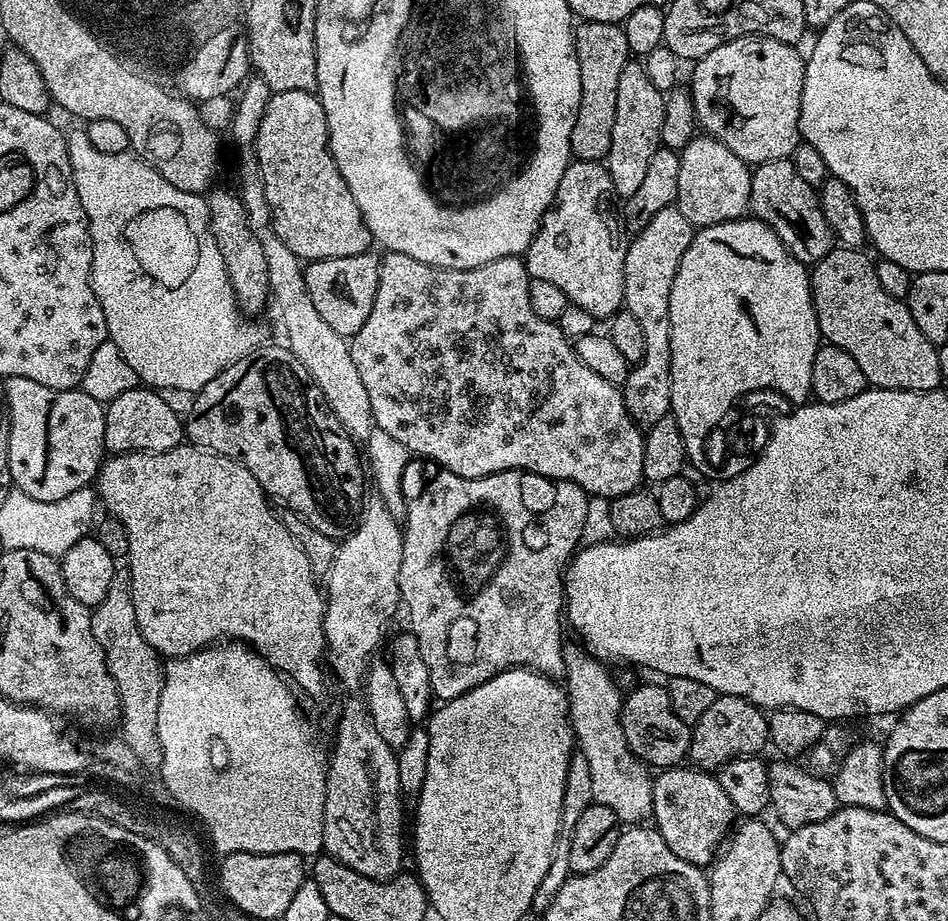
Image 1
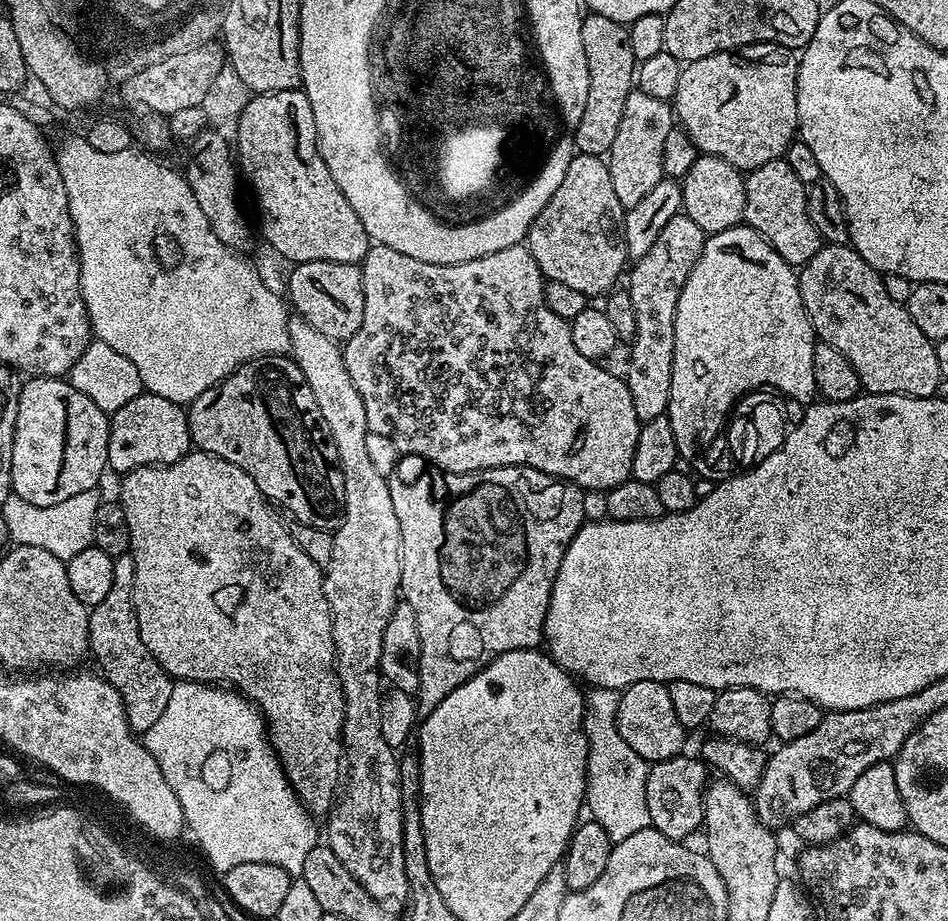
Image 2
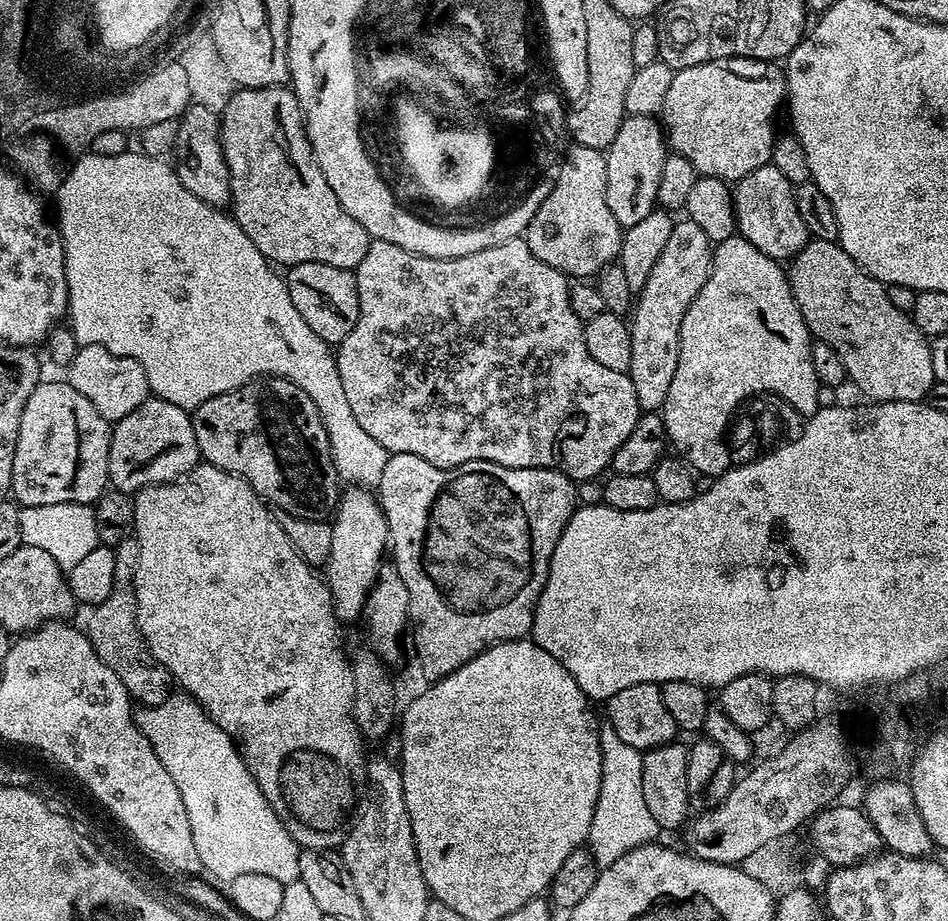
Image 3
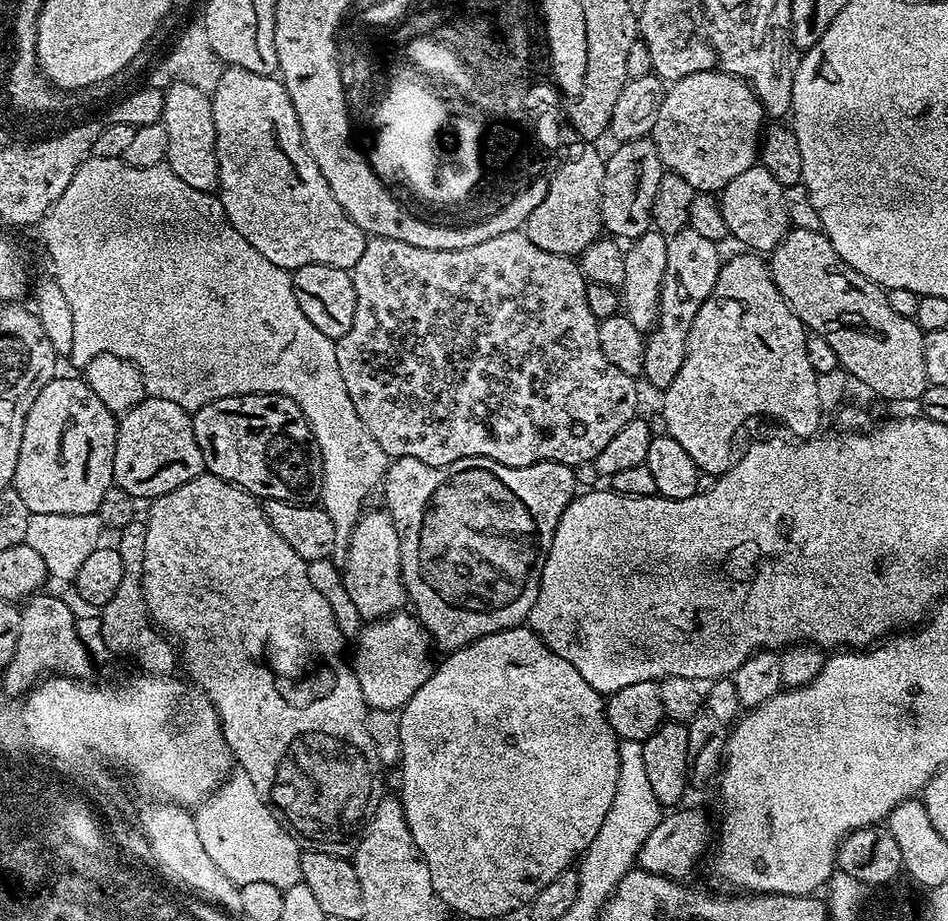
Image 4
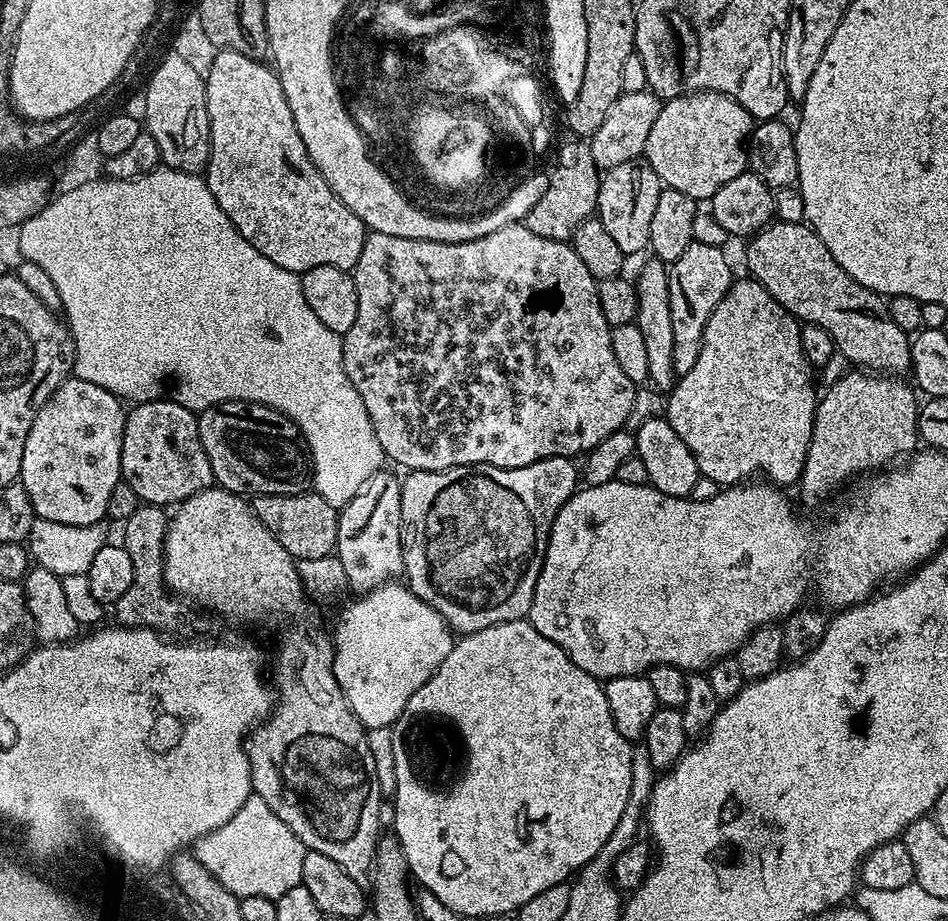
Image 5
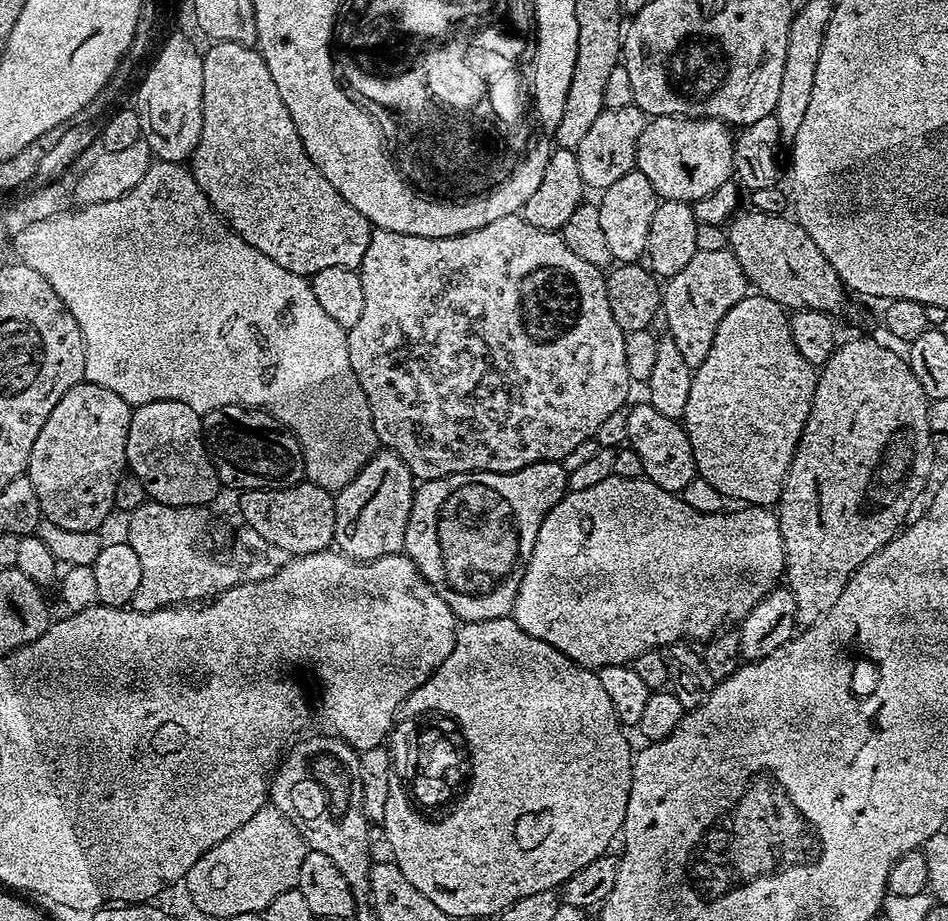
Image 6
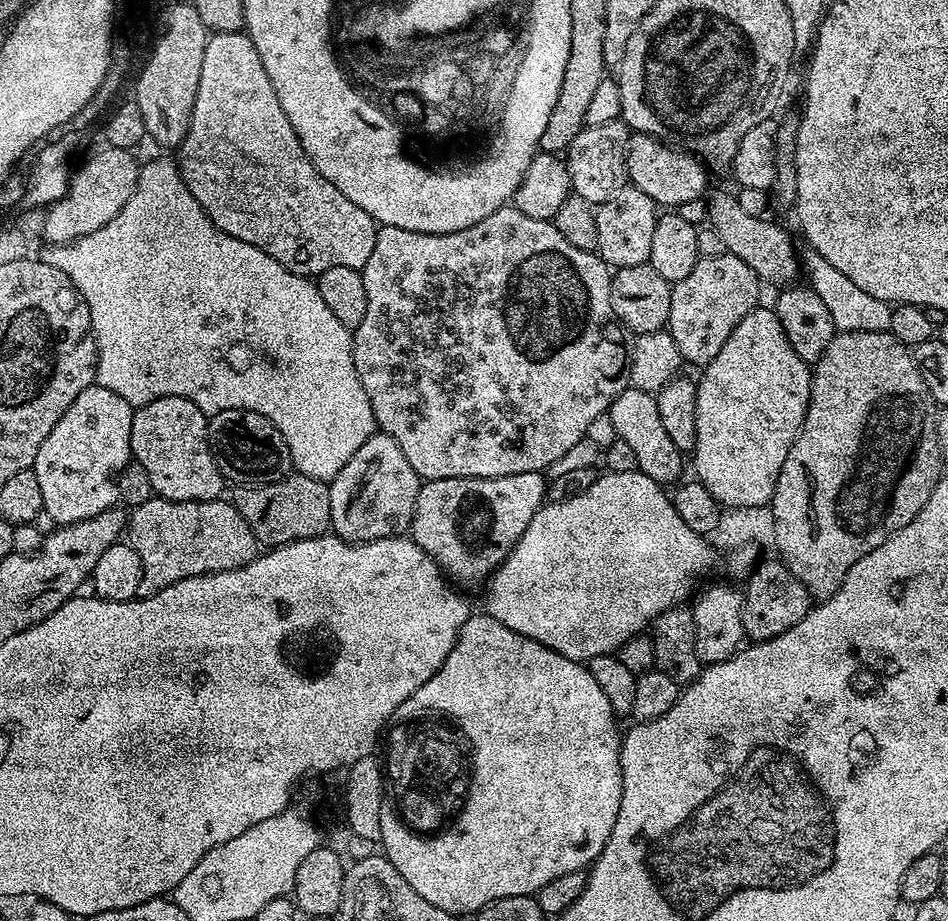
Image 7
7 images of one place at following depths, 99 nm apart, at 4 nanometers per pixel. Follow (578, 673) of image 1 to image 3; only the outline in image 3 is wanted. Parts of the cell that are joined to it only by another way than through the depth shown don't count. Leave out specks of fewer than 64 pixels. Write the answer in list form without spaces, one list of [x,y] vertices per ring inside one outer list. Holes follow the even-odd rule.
[[[611,726],[601,727],[600,749],[602,750],[602,786],[598,806],[594,806],[594,818],[590,822],[586,844],[596,859],[596,865],[600,868],[609,868],[614,861],[622,858],[622,854],[643,844],[653,843],[659,837],[656,835],[661,835],[662,830],[658,822],[654,822],[654,817],[650,815],[650,810],[646,807],[646,798],[642,795],[644,752],[634,746],[629,746],[627,742],[622,742],[622,738],[618,738],[618,734]]]

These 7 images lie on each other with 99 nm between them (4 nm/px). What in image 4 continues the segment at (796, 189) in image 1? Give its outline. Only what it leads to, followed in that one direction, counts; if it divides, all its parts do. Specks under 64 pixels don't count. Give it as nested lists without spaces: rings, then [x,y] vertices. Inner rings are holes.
[[[760,163],[752,165],[750,170],[738,174],[718,193],[722,218],[726,218],[726,230],[729,237],[737,240],[740,246],[756,254],[770,254],[782,242],[782,238],[790,225],[786,214],[786,194],[783,186],[770,174],[770,170],[763,168]]]

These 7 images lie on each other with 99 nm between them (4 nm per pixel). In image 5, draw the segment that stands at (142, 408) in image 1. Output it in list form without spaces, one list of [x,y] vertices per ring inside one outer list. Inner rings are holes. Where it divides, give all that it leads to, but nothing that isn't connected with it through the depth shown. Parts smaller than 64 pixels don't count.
[[[148,400],[145,404],[136,404],[135,407],[125,415],[124,418],[124,437],[122,438],[122,466],[120,467],[120,475],[122,480],[129,484],[136,493],[140,502],[146,504],[154,504],[157,506],[179,505],[180,501],[190,498],[194,494],[198,494],[202,490],[213,487],[212,467],[210,466],[210,458],[206,458],[206,450],[200,441],[200,421],[197,413],[190,411],[186,406],[178,406],[178,402],[173,400]]]

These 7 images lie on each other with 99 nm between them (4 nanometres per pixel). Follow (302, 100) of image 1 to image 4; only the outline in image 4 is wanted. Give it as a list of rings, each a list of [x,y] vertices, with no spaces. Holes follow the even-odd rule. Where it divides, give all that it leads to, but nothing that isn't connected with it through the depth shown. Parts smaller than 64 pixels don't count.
[[[225,67],[212,93],[212,117],[216,135],[216,161],[218,162],[218,199],[226,218],[274,266],[295,270],[302,266],[321,264],[351,269],[362,258],[366,234],[338,206],[334,190],[326,186],[318,162],[306,150],[294,102],[284,89],[283,80],[276,76],[254,74],[250,70]]]

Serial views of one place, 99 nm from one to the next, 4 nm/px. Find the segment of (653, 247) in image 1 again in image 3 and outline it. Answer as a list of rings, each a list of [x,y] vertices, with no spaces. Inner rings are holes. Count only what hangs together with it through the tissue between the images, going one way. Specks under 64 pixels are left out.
[[[677,219],[670,230],[670,239],[658,262],[654,262],[654,270],[650,270],[650,278],[646,278],[646,286],[638,294],[634,304],[634,311],[630,316],[630,370],[628,377],[634,382],[634,394],[638,394],[638,402],[644,412],[655,412],[663,409],[666,394],[670,394],[670,382],[674,378],[674,370],[678,370],[678,350],[680,349],[680,335],[682,334],[682,318],[686,318],[686,310],[690,302],[706,286],[706,278],[712,269],[712,254],[714,245],[692,220]]]

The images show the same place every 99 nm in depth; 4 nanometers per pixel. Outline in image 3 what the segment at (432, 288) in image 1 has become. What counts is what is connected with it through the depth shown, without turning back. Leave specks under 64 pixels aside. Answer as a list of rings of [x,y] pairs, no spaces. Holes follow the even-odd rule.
[[[369,239],[366,254],[362,257],[362,262],[358,262],[358,266],[354,271],[356,285],[358,286],[358,322],[354,322],[354,330],[350,330],[350,334],[346,334],[346,338],[335,349],[334,355],[338,366],[338,378],[342,378],[342,391],[346,394],[346,402],[350,402],[350,411],[354,413],[354,418],[358,418],[358,426],[362,426],[362,430],[366,430],[366,434],[370,434],[370,438],[374,438],[374,442],[378,442],[378,446],[382,446],[390,454],[393,452],[418,454],[418,458],[426,458],[426,462],[430,462],[439,468],[456,468],[466,462],[485,460],[486,462],[501,464],[507,468],[555,468],[558,472],[564,472],[574,482],[595,480],[603,477],[611,469],[612,459],[618,450],[618,446],[622,446],[622,442],[626,442],[626,438],[630,438],[634,426],[639,422],[642,415],[638,394],[634,394],[634,382],[630,382],[628,373],[609,370],[607,366],[602,366],[593,358],[590,350],[586,350],[584,321],[578,318],[578,314],[574,314],[574,310],[570,306],[569,277],[558,270],[554,270],[554,266],[546,266],[546,262],[542,262],[542,258],[536,257],[534,250],[530,250],[527,239],[507,240],[498,246],[478,250],[478,254],[466,254],[466,258],[446,258],[445,260],[442,258],[426,258],[422,254],[402,250],[402,246],[394,246],[394,242]]]

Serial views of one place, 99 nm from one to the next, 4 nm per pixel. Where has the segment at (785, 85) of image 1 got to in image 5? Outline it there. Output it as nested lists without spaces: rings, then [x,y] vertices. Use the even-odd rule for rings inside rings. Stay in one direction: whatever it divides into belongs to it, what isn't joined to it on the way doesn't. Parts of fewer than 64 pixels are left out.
[[[690,92],[661,103],[658,118],[654,118],[654,126],[650,126],[650,138],[646,138],[643,159],[647,160],[654,174],[658,174],[663,187],[682,190],[682,194],[690,194],[690,198],[698,202],[708,202],[715,192],[726,186],[726,182],[749,171],[746,145],[753,127],[751,114],[734,98],[721,92]]]

